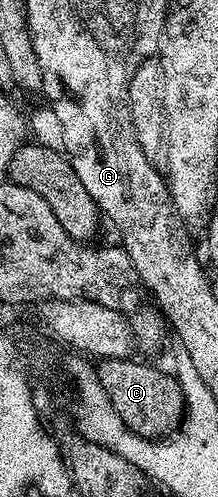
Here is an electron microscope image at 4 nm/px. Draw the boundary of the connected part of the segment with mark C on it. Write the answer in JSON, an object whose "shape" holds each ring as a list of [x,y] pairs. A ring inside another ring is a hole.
{"shape":[[[105,358],[95,367],[98,380],[110,396],[114,412],[138,436],[162,438],[179,427],[184,421],[184,393],[179,381],[156,366],[144,362],[132,362],[122,358]]]}

